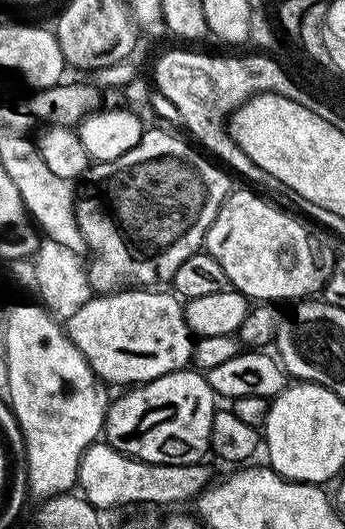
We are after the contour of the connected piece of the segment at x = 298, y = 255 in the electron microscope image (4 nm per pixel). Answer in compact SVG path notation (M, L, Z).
M231 191L206 232L205 251L224 266L229 287L251 302L298 302L321 293L327 273L314 257L309 230L297 215L281 212L254 192Z

